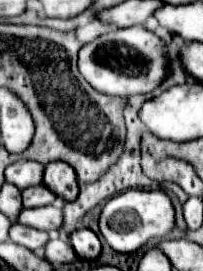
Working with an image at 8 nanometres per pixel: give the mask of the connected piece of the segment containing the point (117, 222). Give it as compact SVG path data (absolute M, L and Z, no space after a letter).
M129 189L121 195L111 197L99 217L99 229L109 247L117 253L133 253L139 247L143 247L149 239L161 239L165 237L175 225L173 217L173 205L169 197L163 191L139 191L139 189Z

